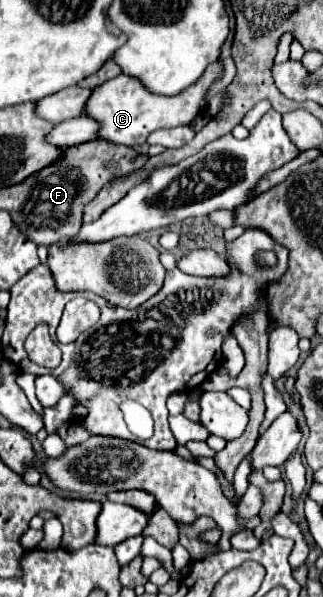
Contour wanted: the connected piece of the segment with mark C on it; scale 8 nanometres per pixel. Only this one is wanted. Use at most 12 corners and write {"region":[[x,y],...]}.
{"region":[[213,62],[183,94],[151,94],[121,74],[93,90],[87,114],[99,138],[141,146],[157,128],[205,112]]}

